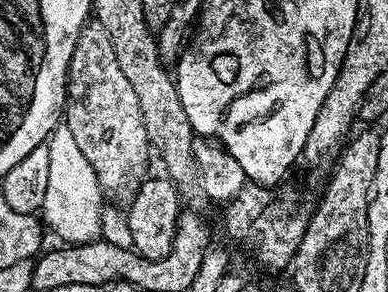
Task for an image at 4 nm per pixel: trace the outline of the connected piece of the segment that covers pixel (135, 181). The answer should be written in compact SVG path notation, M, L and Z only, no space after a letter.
M95 22L85 24L78 34L68 67L62 120L92 165L102 192L123 202L131 201L146 176L148 152L150 156L148 135L134 86L130 86L126 74L122 74L122 66L118 66L110 34Z

